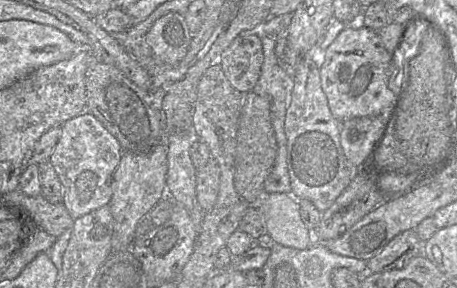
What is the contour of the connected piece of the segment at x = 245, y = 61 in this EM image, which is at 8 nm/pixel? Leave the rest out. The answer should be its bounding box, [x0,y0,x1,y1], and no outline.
[220,30,263,94]

